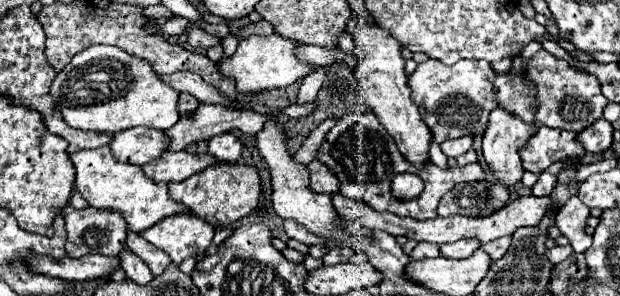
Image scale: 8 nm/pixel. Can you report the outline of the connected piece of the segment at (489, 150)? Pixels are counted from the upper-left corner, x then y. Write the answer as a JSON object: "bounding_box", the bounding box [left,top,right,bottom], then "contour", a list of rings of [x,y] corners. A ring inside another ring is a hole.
{"bounding_box":[482,106,536,216],"contour":[[[500,106],[492,110],[486,132],[484,132],[484,138],[482,138],[482,152],[484,152],[484,160],[494,170],[496,182],[494,182],[492,188],[488,188],[488,198],[490,200],[488,200],[488,210],[484,210],[484,216],[488,216],[492,210],[502,208],[508,202],[510,186],[516,184],[524,174],[522,162],[520,162],[520,156],[518,156],[518,148],[524,146],[530,140],[532,134],[536,134],[536,124],[526,124],[520,116],[514,116],[506,108],[500,108]]]}

